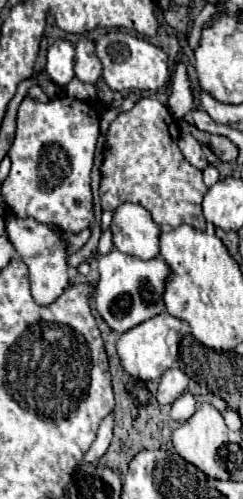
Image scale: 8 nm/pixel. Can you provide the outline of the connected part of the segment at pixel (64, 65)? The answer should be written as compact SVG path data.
M56 40L48 48L46 74L52 82L66 86L74 78L74 46L68 40Z

